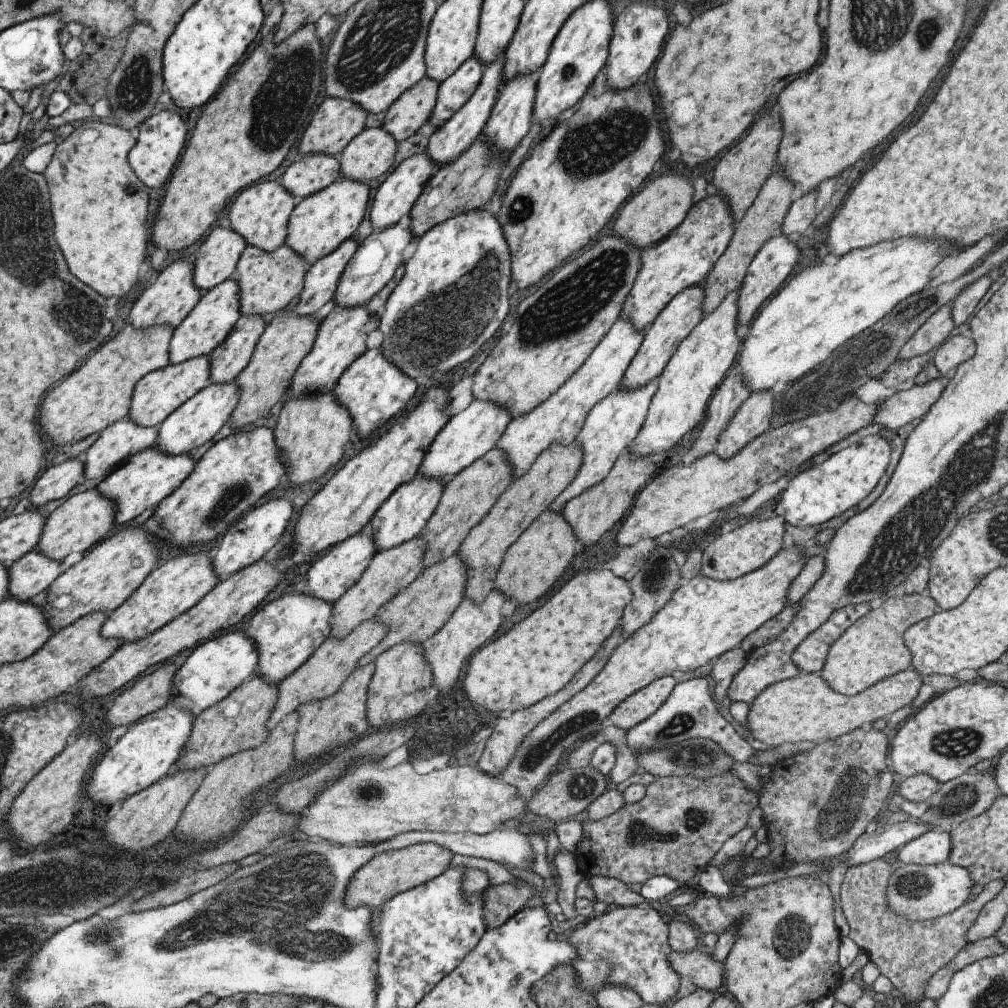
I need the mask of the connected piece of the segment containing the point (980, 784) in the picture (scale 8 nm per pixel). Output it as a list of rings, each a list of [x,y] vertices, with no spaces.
[[[975,771],[966,772],[938,786],[937,792],[926,802],[929,808],[927,808],[922,821],[927,822],[930,829],[949,833],[961,822],[985,812],[999,794],[1002,793],[997,788],[991,771],[981,773]]]

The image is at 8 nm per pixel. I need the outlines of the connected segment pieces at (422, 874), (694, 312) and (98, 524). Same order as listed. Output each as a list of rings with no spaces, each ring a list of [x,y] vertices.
[[[423,842],[398,850],[378,853],[349,878],[349,882],[345,886],[343,904],[351,909],[367,906],[372,910],[374,907],[379,907],[393,896],[413,889],[442,874],[448,868],[452,857],[451,850],[447,850],[439,844],[433,844],[433,842]]]
[[[702,285],[697,287],[684,288],[678,292],[669,302],[667,306],[653,318],[653,322],[644,330],[641,344],[631,359],[623,378],[619,381],[619,388],[621,390],[635,390],[639,386],[645,386],[647,382],[651,382],[655,376],[659,376],[660,372],[665,368],[669,358],[672,357],[677,346],[687,336],[695,325],[703,317],[703,304]]]
[[[89,488],[79,494],[69,496],[63,504],[57,506],[45,518],[41,536],[34,550],[59,562],[62,562],[67,554],[85,554],[99,540],[101,541],[112,527],[119,525],[113,522],[115,522],[115,504],[103,494],[99,494],[97,488]]]

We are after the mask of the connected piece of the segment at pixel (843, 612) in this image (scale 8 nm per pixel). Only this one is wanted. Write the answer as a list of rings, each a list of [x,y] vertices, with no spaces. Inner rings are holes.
[[[853,604],[834,610],[825,622],[810,632],[794,648],[790,661],[803,673],[818,673],[831,643],[861,616],[870,611],[869,604]]]

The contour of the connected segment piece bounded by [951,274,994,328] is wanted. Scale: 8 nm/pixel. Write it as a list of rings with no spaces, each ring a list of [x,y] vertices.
[[[985,274],[985,276],[977,278],[973,284],[969,284],[969,286],[963,288],[963,290],[957,294],[957,297],[951,304],[953,328],[955,328],[955,326],[961,326],[961,324],[963,325],[993,282],[994,281],[991,280],[990,276]]]

